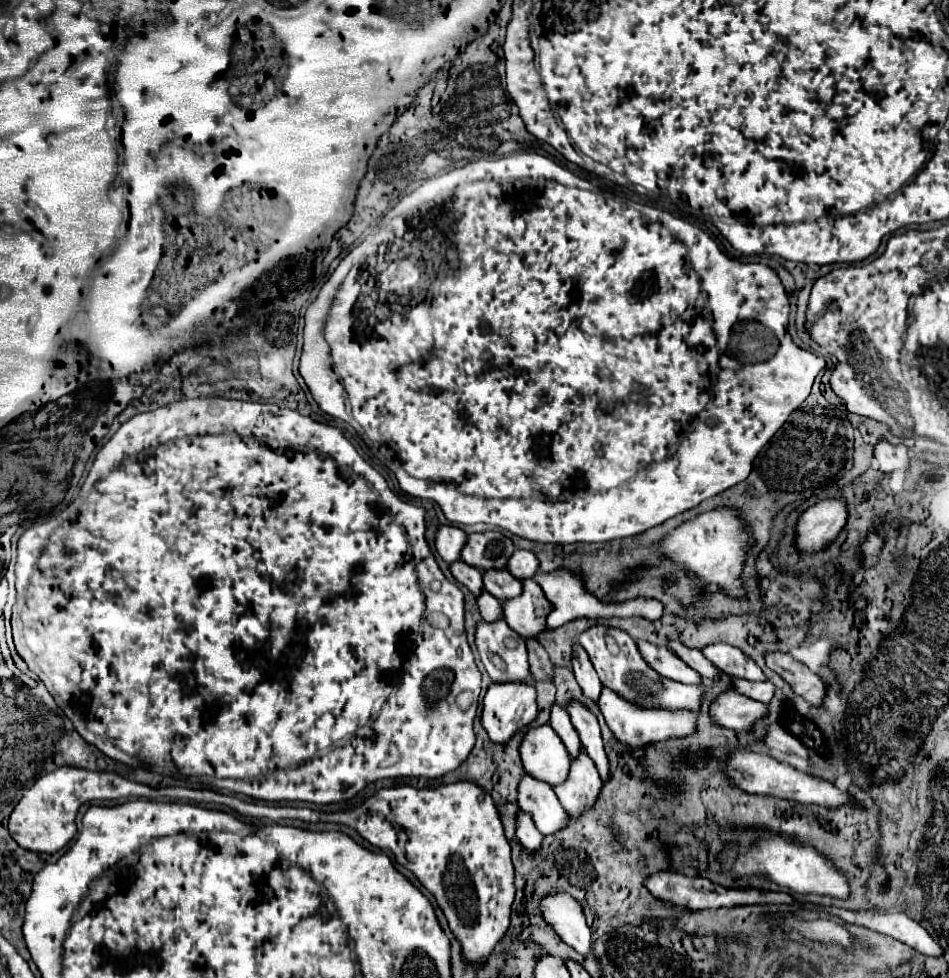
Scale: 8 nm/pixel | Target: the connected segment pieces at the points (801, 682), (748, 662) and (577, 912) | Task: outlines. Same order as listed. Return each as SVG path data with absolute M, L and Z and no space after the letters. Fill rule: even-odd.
M778 654L778 674L792 686L798 696L814 706L822 706L828 686L808 666L794 660L790 654Z
M714 644L714 646L706 646L702 654L724 674L744 680L766 680L766 674L760 670L760 666L736 646Z
M570 894L548 896L542 900L540 908L546 922L568 946L572 946L584 958L592 952L592 934L586 924L582 906L574 902Z

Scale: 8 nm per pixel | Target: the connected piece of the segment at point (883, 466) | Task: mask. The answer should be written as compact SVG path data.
M878 442L876 450L876 466L882 474L892 474L894 470L908 470L910 468L910 458L906 446L892 446L888 442Z

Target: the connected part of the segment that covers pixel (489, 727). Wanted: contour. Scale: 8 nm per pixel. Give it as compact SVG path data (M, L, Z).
M490 684L482 702L482 728L492 742L506 744L518 728L532 724L536 714L536 690L530 684Z

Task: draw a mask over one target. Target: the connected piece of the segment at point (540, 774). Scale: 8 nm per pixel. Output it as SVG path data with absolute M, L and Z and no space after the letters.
M546 726L530 728L522 740L520 756L524 762L524 770L552 788L566 782L570 770L570 756L562 746L562 740L554 730Z

